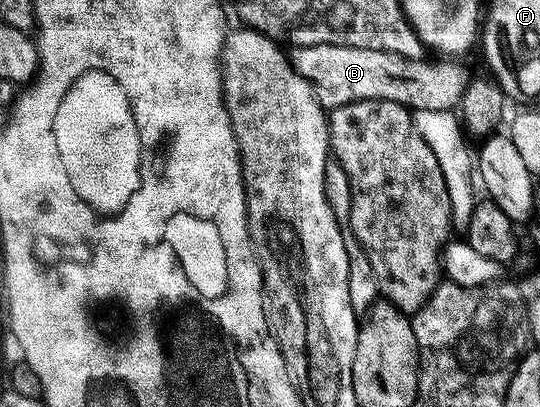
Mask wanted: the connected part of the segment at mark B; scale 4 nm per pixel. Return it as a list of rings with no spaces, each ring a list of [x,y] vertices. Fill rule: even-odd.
[[[314,44],[313,46],[292,46],[290,50],[290,61],[292,67],[298,72],[298,76],[302,76],[306,81],[312,85],[312,91],[314,96],[318,100],[318,104],[323,106],[325,111],[331,112],[342,108],[346,104],[351,102],[361,102],[362,100],[390,100],[391,102],[397,102],[403,106],[408,107],[409,110],[415,112],[418,110],[450,110],[455,111],[457,107],[463,103],[464,89],[468,86],[470,81],[470,74],[467,74],[462,67],[459,66],[459,61],[454,62],[450,66],[434,66],[429,60],[423,60],[418,58],[407,58],[406,56],[398,56],[394,52],[386,52],[385,50],[375,50],[374,48],[350,48],[349,46],[343,46],[342,44]]]

